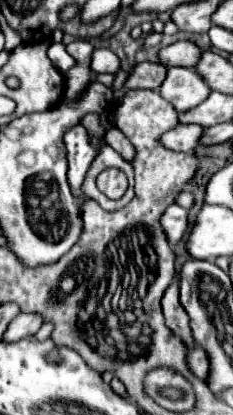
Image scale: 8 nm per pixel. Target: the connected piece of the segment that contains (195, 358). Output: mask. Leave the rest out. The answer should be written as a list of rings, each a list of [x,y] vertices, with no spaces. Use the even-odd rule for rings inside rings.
[[[194,348],[188,356],[188,364],[192,368],[192,372],[198,376],[198,378],[206,378],[206,372],[210,372],[210,362],[206,360],[206,352],[202,352],[202,348]]]

